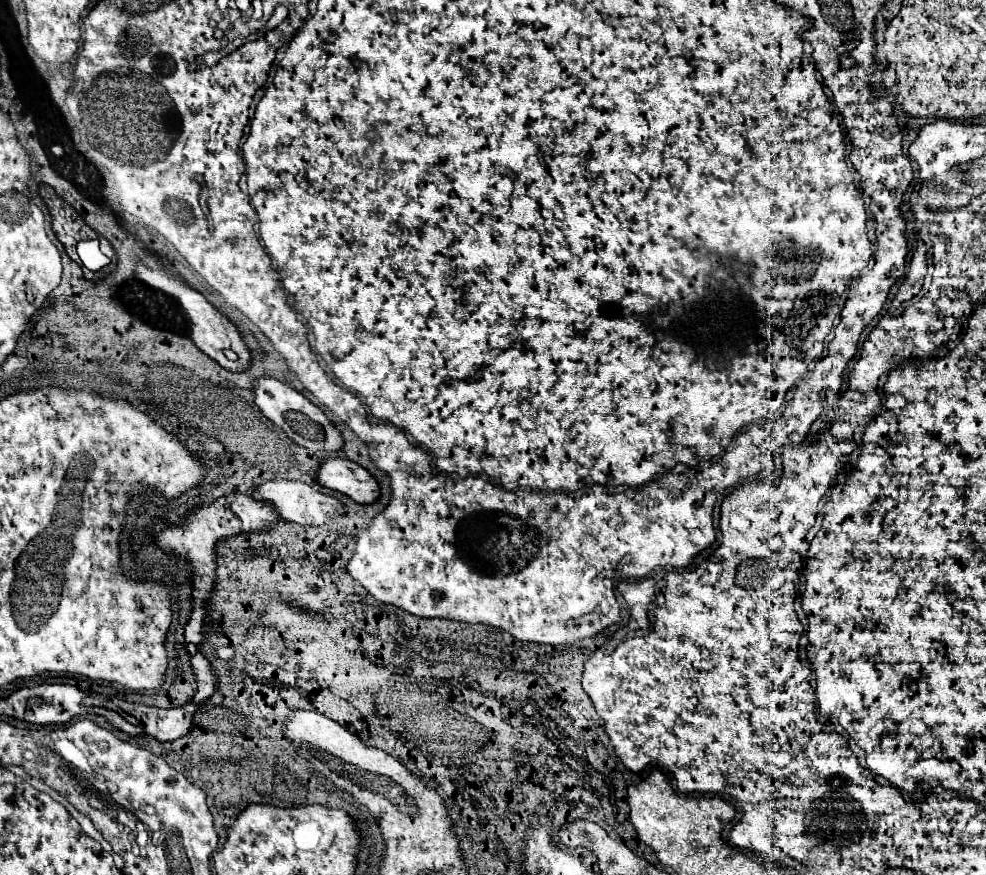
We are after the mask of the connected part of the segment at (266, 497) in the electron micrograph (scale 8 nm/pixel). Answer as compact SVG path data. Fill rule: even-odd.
M267 479L257 487L259 499L271 503L281 519L301 525L323 525L343 511L343 505L303 481Z

